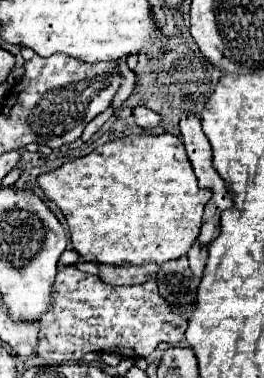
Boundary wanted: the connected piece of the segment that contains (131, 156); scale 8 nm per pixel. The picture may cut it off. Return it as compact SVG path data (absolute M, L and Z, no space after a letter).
M144 133L106 141L96 151L68 161L54 171L42 173L38 177L38 185L64 213L70 229L70 241L82 261L108 265L162 265L164 261L186 255L200 233L202 209L212 195L208 189L198 187L182 141L170 133Z

